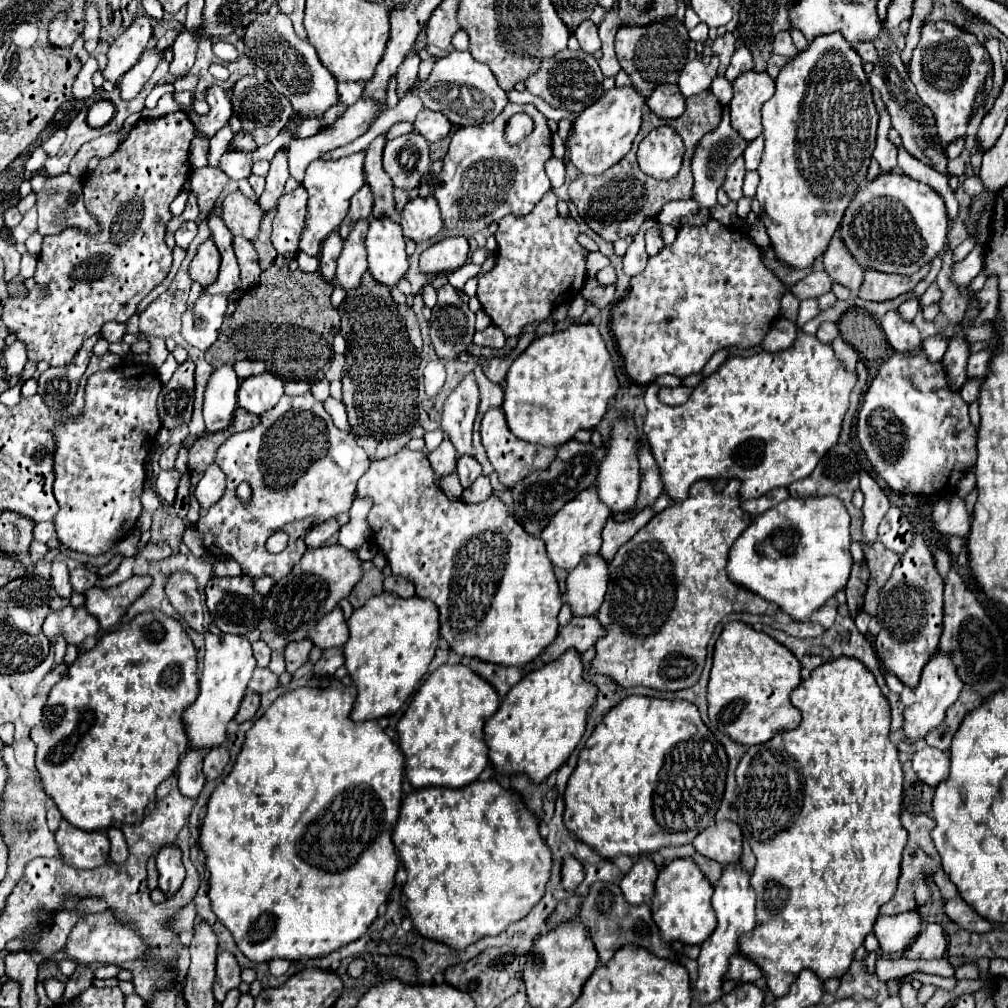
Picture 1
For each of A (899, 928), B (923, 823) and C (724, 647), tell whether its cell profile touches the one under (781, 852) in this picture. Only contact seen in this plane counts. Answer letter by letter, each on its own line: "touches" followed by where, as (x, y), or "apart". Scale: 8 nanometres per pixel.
A: touches (875, 922)
B: touches (900, 860)
C: touches (789, 729)

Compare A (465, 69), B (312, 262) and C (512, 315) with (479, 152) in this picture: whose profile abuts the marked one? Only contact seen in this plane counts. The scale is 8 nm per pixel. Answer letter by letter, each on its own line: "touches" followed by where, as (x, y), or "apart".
A: touches (489, 121)
B: apart
C: touches (528, 212)

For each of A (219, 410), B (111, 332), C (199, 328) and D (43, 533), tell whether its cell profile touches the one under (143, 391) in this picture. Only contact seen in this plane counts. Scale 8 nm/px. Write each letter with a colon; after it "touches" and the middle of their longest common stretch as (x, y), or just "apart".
A: apart
B: apart
C: apart
D: touches (54, 528)

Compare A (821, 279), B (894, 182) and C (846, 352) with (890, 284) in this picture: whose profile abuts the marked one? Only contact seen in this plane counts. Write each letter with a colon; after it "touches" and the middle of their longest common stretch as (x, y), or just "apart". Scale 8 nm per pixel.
A: apart
B: touches (891, 273)
C: apart

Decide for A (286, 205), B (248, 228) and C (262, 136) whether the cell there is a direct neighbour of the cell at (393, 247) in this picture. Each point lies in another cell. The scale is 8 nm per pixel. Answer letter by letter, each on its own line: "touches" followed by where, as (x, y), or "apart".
A: apart
B: apart
C: apart

